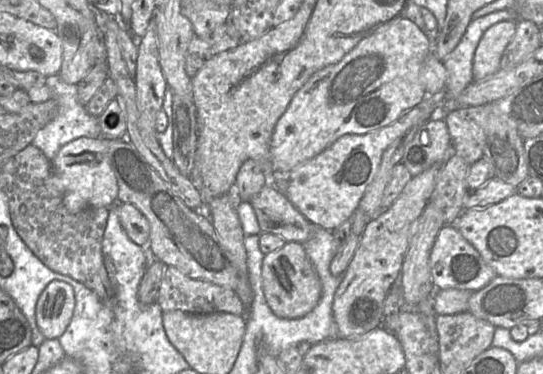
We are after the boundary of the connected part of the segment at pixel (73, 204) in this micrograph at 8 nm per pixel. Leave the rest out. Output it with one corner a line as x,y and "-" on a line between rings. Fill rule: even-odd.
103,136
81,137
64,145
50,161
64,206
69,212
77,213
89,207
110,208
117,204
118,184
109,159
110,141

